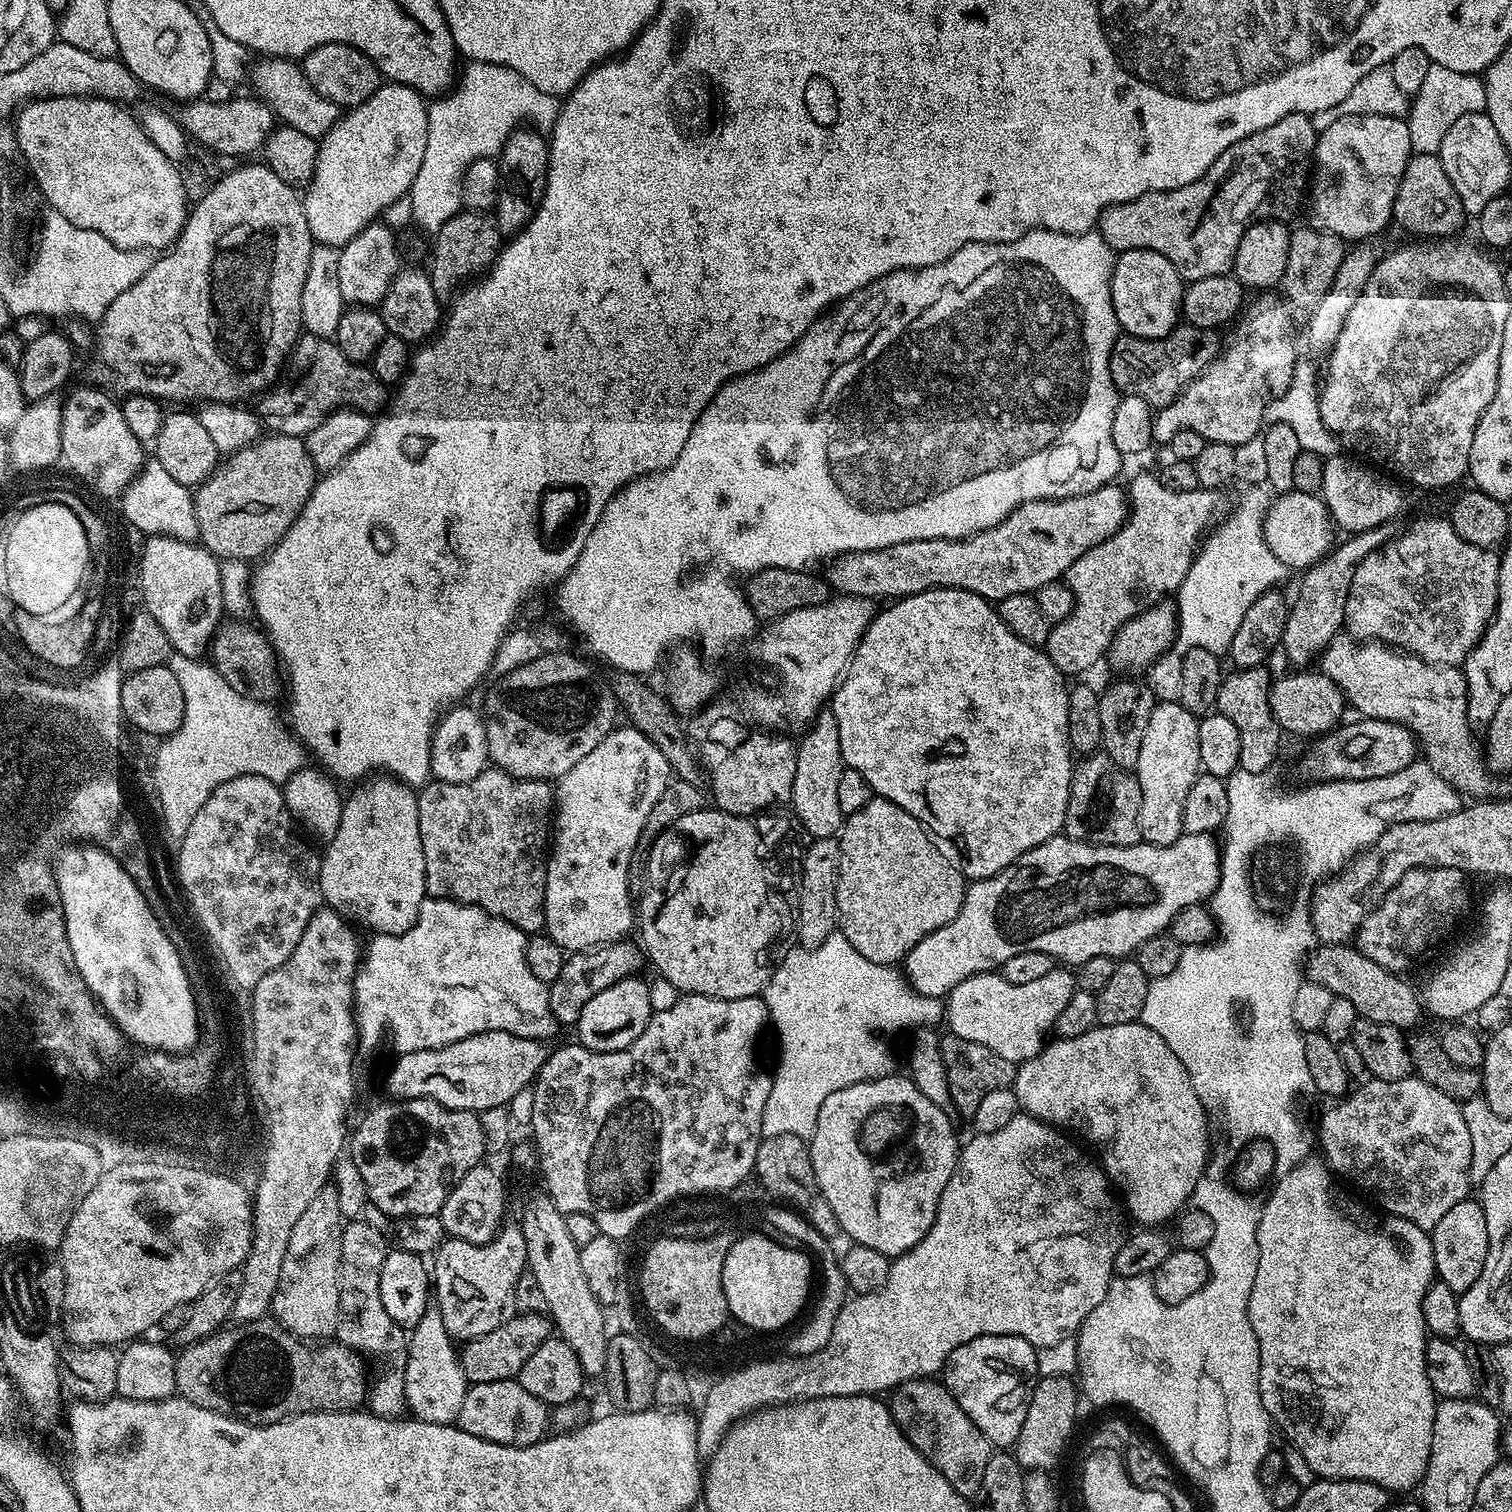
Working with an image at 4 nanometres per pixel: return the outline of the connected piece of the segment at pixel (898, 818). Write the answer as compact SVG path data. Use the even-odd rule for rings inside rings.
M873 798L862 810L846 817L838 839L838 924L862 958L875 964L899 965L922 938L958 918L966 877L944 857L941 845L920 820L902 806Z

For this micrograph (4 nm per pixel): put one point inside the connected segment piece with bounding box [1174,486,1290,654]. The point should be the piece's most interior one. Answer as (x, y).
(1234, 567)

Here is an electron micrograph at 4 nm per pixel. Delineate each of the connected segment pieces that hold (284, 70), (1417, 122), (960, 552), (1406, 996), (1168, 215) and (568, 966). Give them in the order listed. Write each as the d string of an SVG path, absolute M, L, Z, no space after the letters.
M264 58L256 70L255 95L267 104L277 121L283 122L294 130L302 130L302 134L323 138L332 131L333 124L340 119L342 112L337 105L331 104L318 90L308 84L304 69L299 63L288 58Z
M1432 63L1420 91L1412 98L1406 117L1413 153L1437 155L1442 146L1442 139L1458 118L1462 118L1463 114L1485 110L1484 81L1477 73L1451 70L1438 63Z
M1117 483L1105 484L1084 495L1056 500L1031 500L1018 506L995 528L987 528L962 540L911 540L891 544L873 552L845 552L828 568L826 580L837 593L845 596L863 596L879 602L928 592L931 588L964 588L978 594L983 600L999 602L1010 594L1035 593L1046 582L1061 579L1088 549L1112 537L1127 519L1128 502L1125 489Z
M1351 943L1317 947L1306 961L1306 976L1307 979L1318 982L1320 986L1326 986L1333 996L1350 998L1350 1002L1354 1002L1356 1013L1365 1020L1382 1022L1386 1026L1394 1026L1401 1030L1415 1029L1421 1023L1422 1018L1408 1016L1408 1002L1418 999L1417 989L1412 989L1403 980L1403 975L1388 972L1378 966L1378 962L1366 958L1361 954L1359 947Z
M1295 112L1294 114L1286 114L1286 118L1282 118L1278 122L1274 122L1274 126L1266 126L1266 130L1258 130L1254 134L1250 134L1246 138L1242 138L1238 142L1234 142L1227 148L1219 158L1214 162L1214 166L1210 166L1210 170L1206 170L1206 174L1202 178L1198 178L1194 182L1190 182L1181 188L1175 188L1169 192L1147 192L1138 198L1134 198L1130 202L1122 202L1121 204L1112 204L1105 208L1104 213L1100 215L1098 221L1098 231L1103 240L1110 245L1113 253L1129 252L1130 250L1154 250L1154 254L1162 254L1162 258L1166 258L1166 262L1170 262L1170 266L1174 266L1174 270L1178 270L1181 280L1191 282L1193 280L1201 280L1202 278L1214 278L1215 276L1227 276L1233 271L1236 262L1236 251L1238 250L1238 242L1242 242L1242 234L1254 221L1261 220L1278 220L1281 222L1291 221L1291 216L1300 208L1300 203L1305 203L1306 189L1310 184L1310 173L1314 168L1314 153L1316 150L1316 137L1318 133L1316 127L1312 125L1311 115L1303 112Z
M620 942L615 946L601 946L590 948L587 951L575 951L569 955L562 966L562 974L548 989L548 1001L550 1002L550 1014L555 1018L557 1025L575 1026L580 1017L582 1006L594 998L594 994L606 990L606 986L614 986L627 976L635 976L641 970L640 967L646 964L646 956L641 945Z

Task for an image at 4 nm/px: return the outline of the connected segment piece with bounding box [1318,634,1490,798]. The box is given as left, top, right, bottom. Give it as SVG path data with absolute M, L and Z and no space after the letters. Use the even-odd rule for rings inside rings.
M1341 634L1336 636L1330 641L1324 648L1323 652L1318 656L1318 668L1324 675L1331 678L1332 681L1337 684L1342 690L1345 701L1349 705L1352 704L1357 708L1361 717L1369 720L1385 720L1386 722L1394 722L1395 724L1401 724L1406 726L1409 730L1416 735L1419 747L1422 749L1423 759L1435 770L1436 773L1441 776L1447 784L1451 784L1457 792L1461 794L1467 794L1476 796L1472 798L1484 798L1489 795L1488 792L1488 779L1490 779L1490 773L1486 767L1485 761L1482 759L1482 748L1476 745L1476 740L1472 737L1474 732L1474 726L1468 721L1468 687L1466 686L1466 678L1463 671L1459 667L1450 664L1427 664L1425 660L1419 660L1417 656L1411 655L1403 650L1397 650L1383 642L1361 642L1351 634Z

